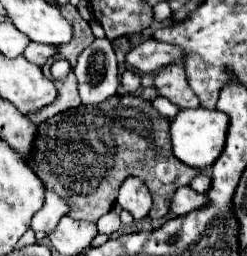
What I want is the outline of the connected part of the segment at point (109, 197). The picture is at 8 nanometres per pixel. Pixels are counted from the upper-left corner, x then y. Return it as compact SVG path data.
M114 95L102 101L102 105L80 105L42 121L38 125L38 137L34 137L34 149L28 155L26 163L42 179L46 189L58 193L70 205L68 215L74 219L98 221L102 215L106 215L116 203L120 183L130 175L140 177L150 189L152 193L150 217L158 219L168 213L176 189L188 185L190 179L198 175L198 169L190 169L188 165L182 165L182 161L174 157L170 131L168 131L168 143L166 143L166 131L168 131L166 117L162 117L150 105L150 101L142 99L140 95Z

